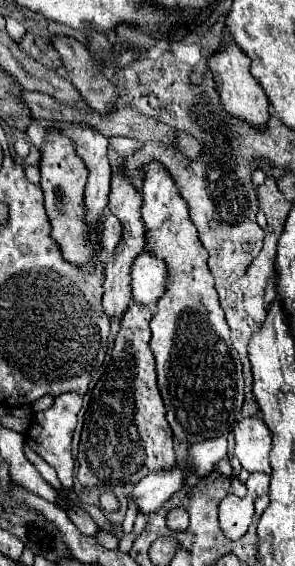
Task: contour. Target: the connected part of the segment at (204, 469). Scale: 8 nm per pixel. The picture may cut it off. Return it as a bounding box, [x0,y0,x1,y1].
[190,437,226,475]

